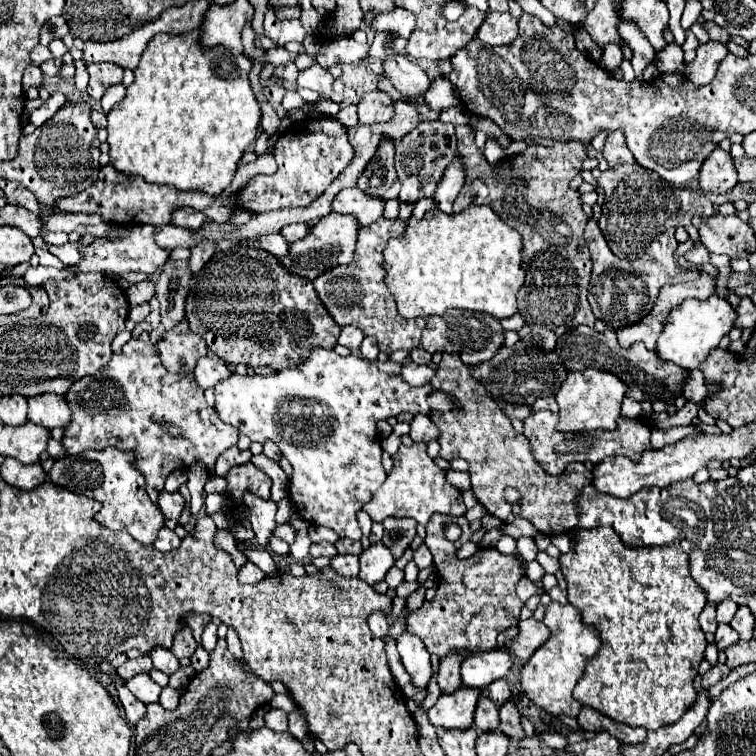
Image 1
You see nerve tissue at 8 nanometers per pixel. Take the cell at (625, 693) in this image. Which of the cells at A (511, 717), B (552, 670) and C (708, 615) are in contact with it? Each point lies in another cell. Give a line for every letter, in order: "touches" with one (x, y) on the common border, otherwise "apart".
A: apart
B: touches (591, 657)
C: touches (698, 620)

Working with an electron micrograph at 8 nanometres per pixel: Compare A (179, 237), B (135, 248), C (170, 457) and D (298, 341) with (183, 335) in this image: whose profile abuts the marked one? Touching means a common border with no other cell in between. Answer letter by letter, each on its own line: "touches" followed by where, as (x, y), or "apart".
A: apart
B: apart
C: touches (166, 368)
D: touches (197, 334)

